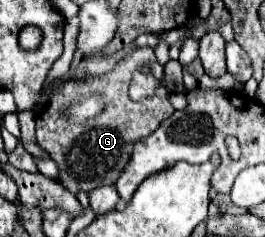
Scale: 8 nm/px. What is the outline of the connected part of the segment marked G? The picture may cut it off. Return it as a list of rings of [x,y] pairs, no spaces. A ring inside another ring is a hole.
[[[144,46],[130,52],[128,58],[120,62],[112,72],[84,84],[86,92],[92,94],[100,90],[100,94],[104,94],[104,110],[96,114],[96,118],[86,118],[84,122],[64,122],[64,118],[60,118],[60,110],[64,110],[72,98],[68,100],[60,94],[52,96],[50,102],[36,114],[36,142],[56,162],[60,170],[58,182],[72,194],[78,194],[80,190],[94,190],[104,184],[114,184],[124,166],[130,162],[134,142],[152,134],[162,120],[172,116],[174,108],[168,102],[170,94],[166,88],[158,88],[154,96],[140,102],[132,102],[128,98],[132,72],[144,64],[150,64],[152,74],[160,78],[160,62],[156,60],[154,48]]]

